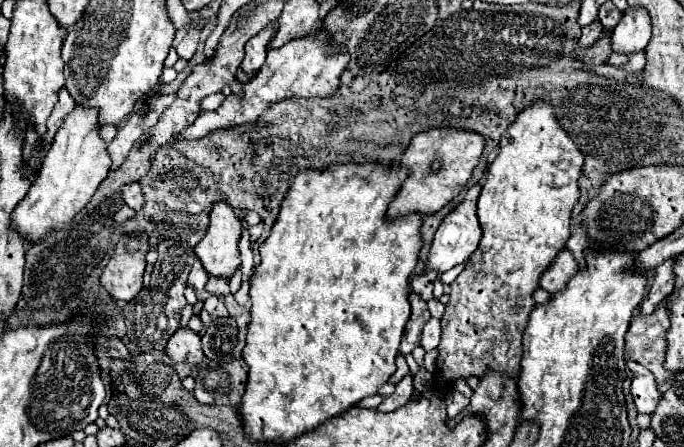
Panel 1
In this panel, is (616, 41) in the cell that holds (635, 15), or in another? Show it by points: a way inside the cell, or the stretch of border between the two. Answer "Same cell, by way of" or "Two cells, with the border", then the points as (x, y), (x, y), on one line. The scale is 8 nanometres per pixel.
Same cell, by way of (639, 19), (637, 37)

